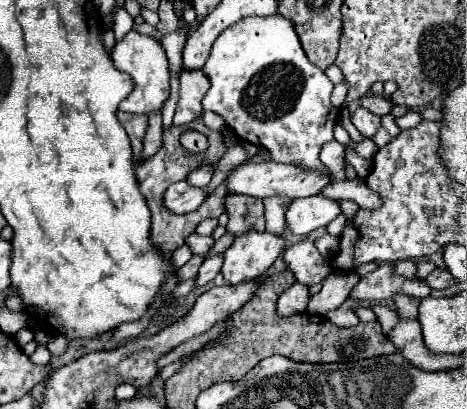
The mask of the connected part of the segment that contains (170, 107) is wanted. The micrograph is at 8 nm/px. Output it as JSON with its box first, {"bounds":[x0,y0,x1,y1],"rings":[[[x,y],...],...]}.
{"bounds":[162,75,178,129],"rings":[[[174,75],[174,79],[170,79],[170,95],[162,109],[162,125],[166,129],[173,124],[173,117],[178,103],[178,75]]]}

